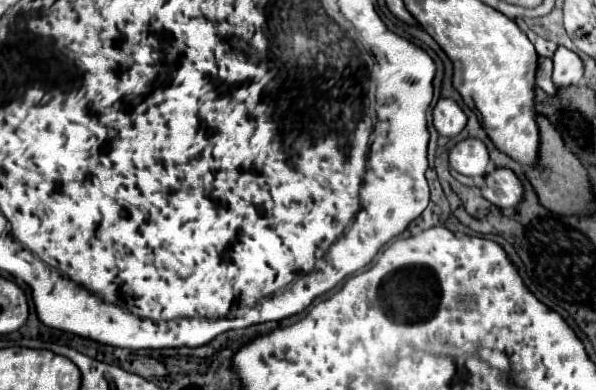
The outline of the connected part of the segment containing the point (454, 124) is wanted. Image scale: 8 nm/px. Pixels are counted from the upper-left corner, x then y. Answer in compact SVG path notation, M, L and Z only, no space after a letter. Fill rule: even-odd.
M440 98L432 110L434 128L440 136L456 136L466 126L466 114L452 98Z

